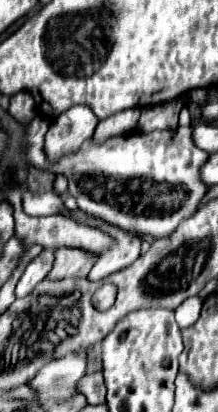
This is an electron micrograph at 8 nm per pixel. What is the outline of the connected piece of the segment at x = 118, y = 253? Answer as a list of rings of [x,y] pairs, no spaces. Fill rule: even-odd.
[[[74,219],[76,223],[83,223],[88,227],[94,227],[114,239],[114,243],[100,253],[96,265],[92,267],[88,281],[100,281],[108,277],[110,273],[116,273],[128,265],[132,265],[140,257],[140,235],[134,231],[126,231],[122,227],[116,227],[112,223],[104,221],[88,221],[88,219]]]

